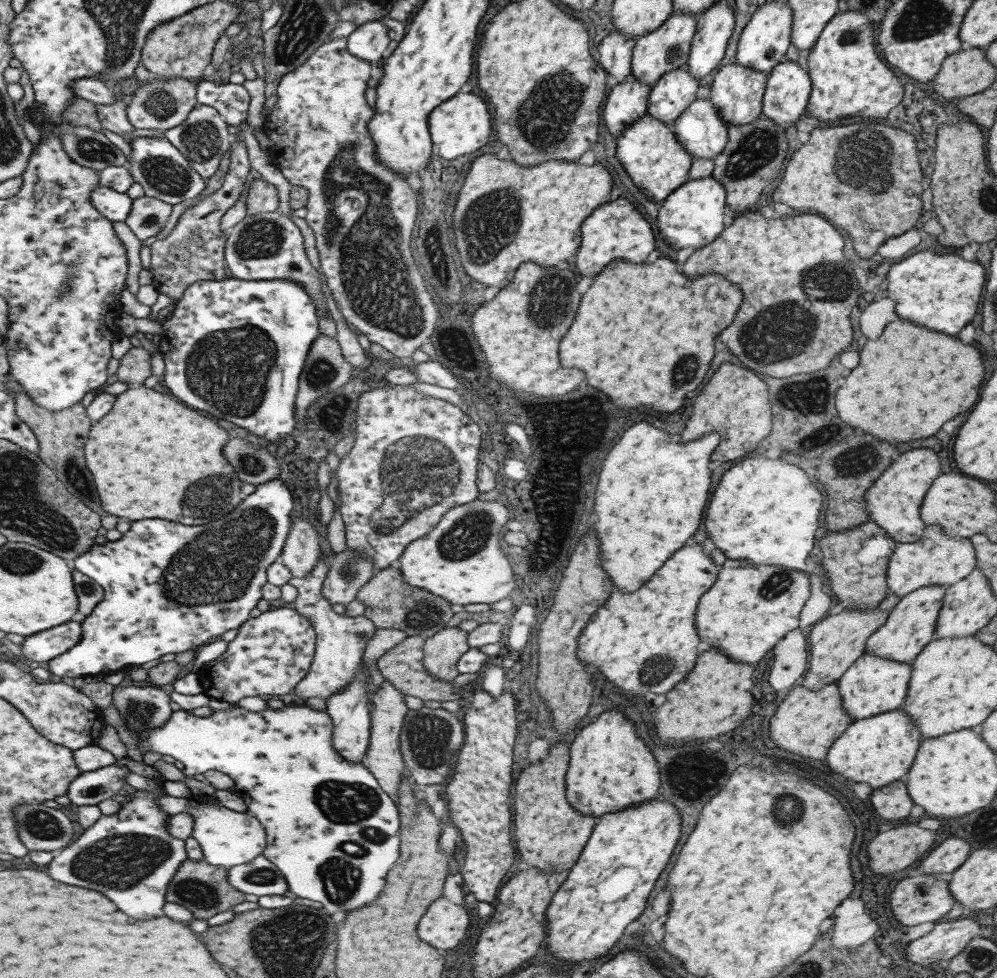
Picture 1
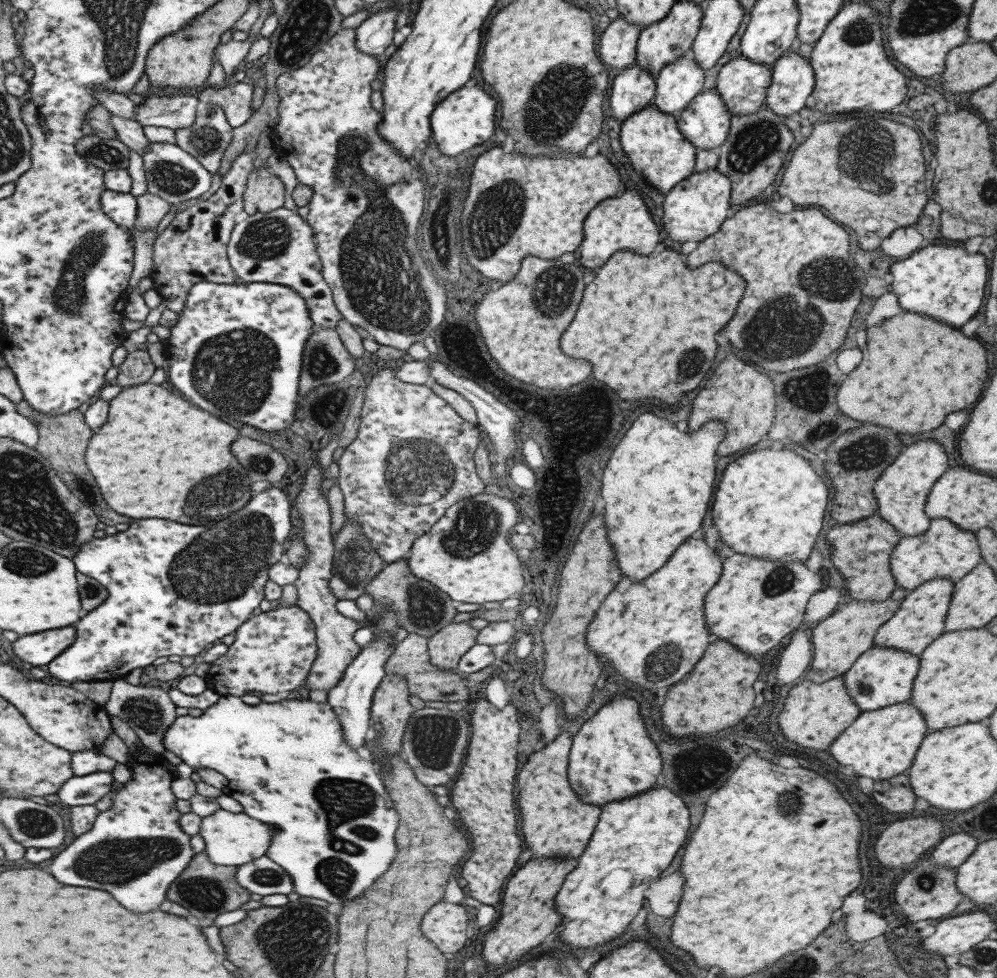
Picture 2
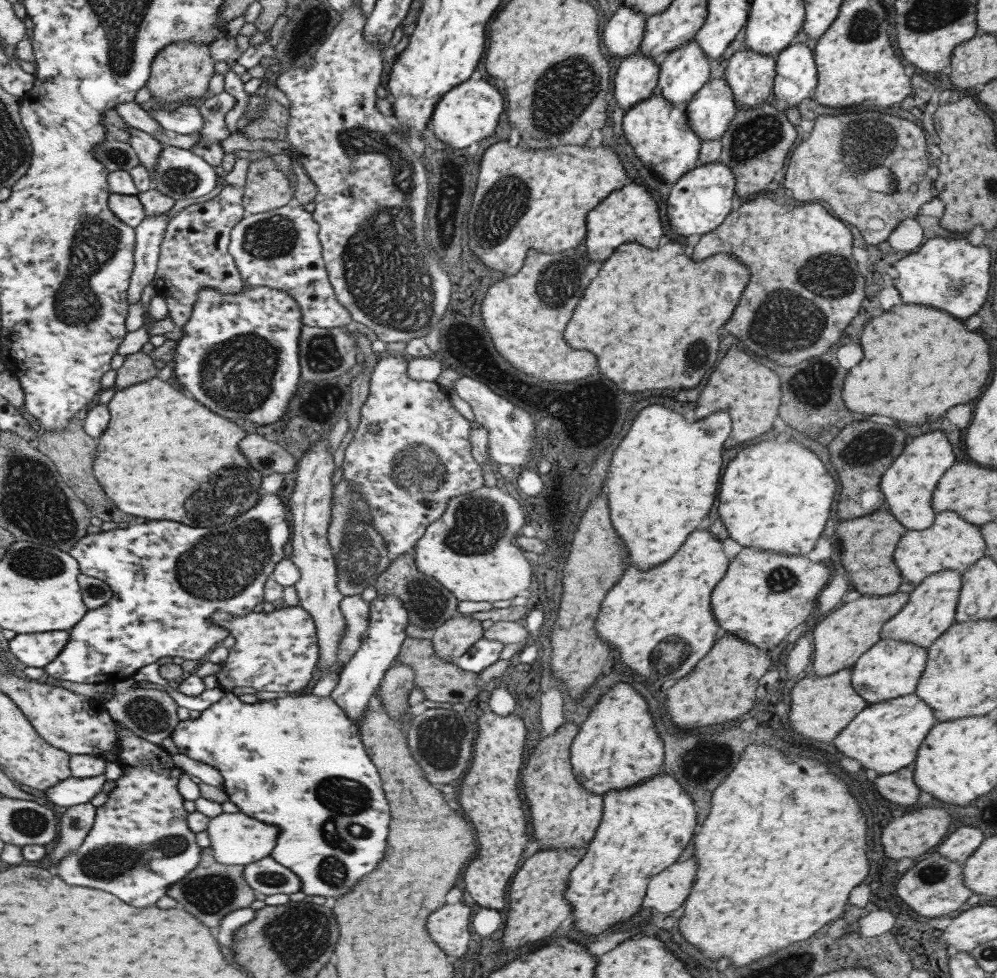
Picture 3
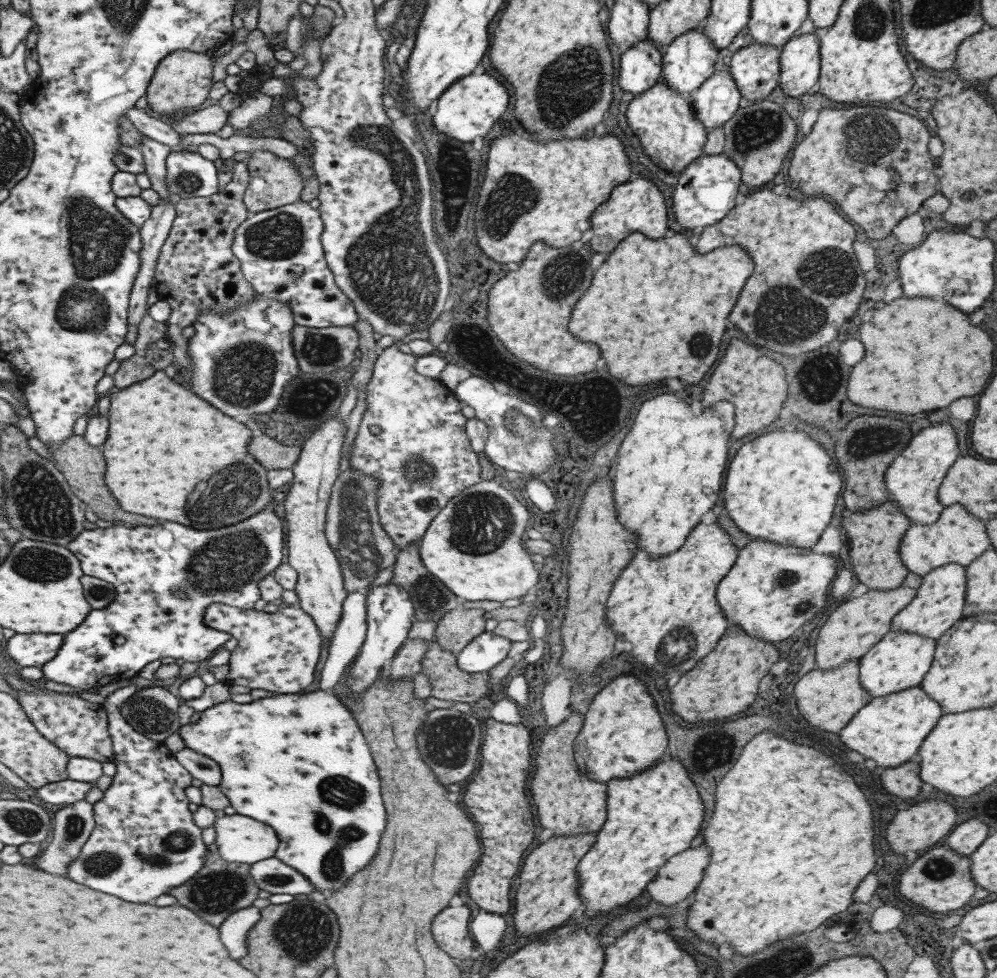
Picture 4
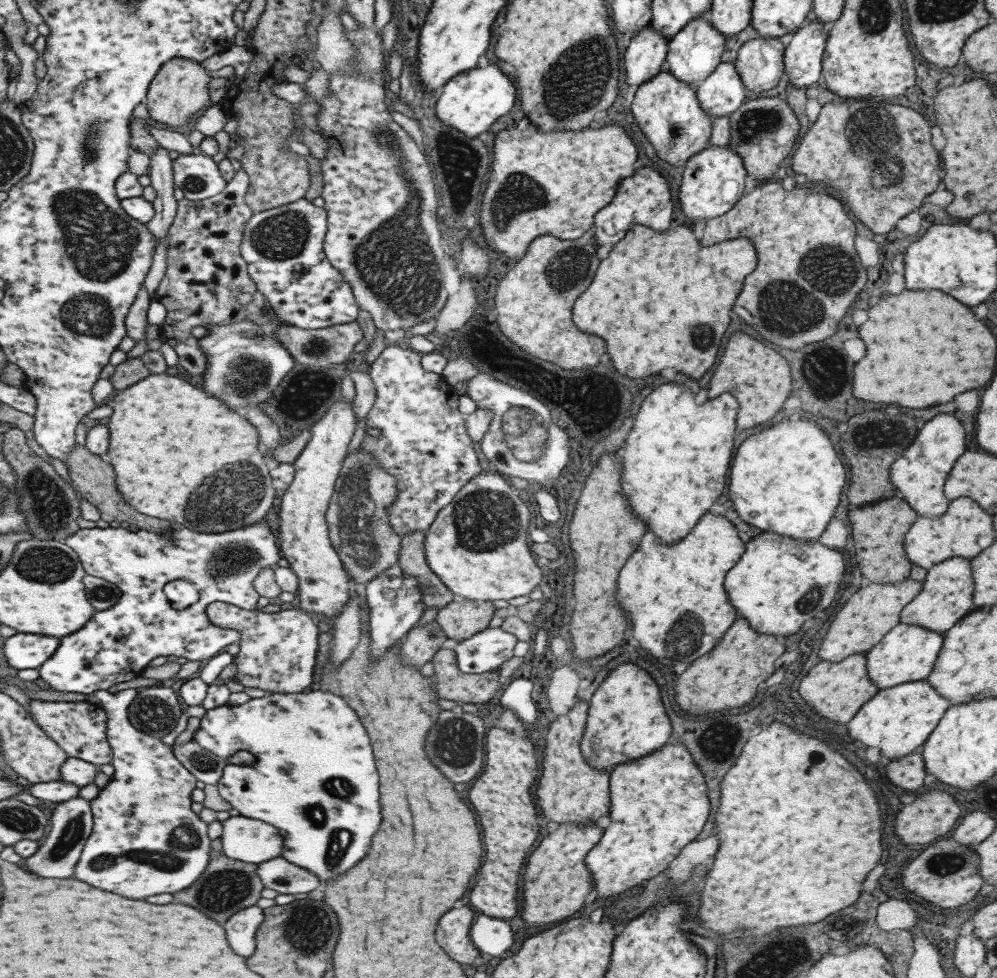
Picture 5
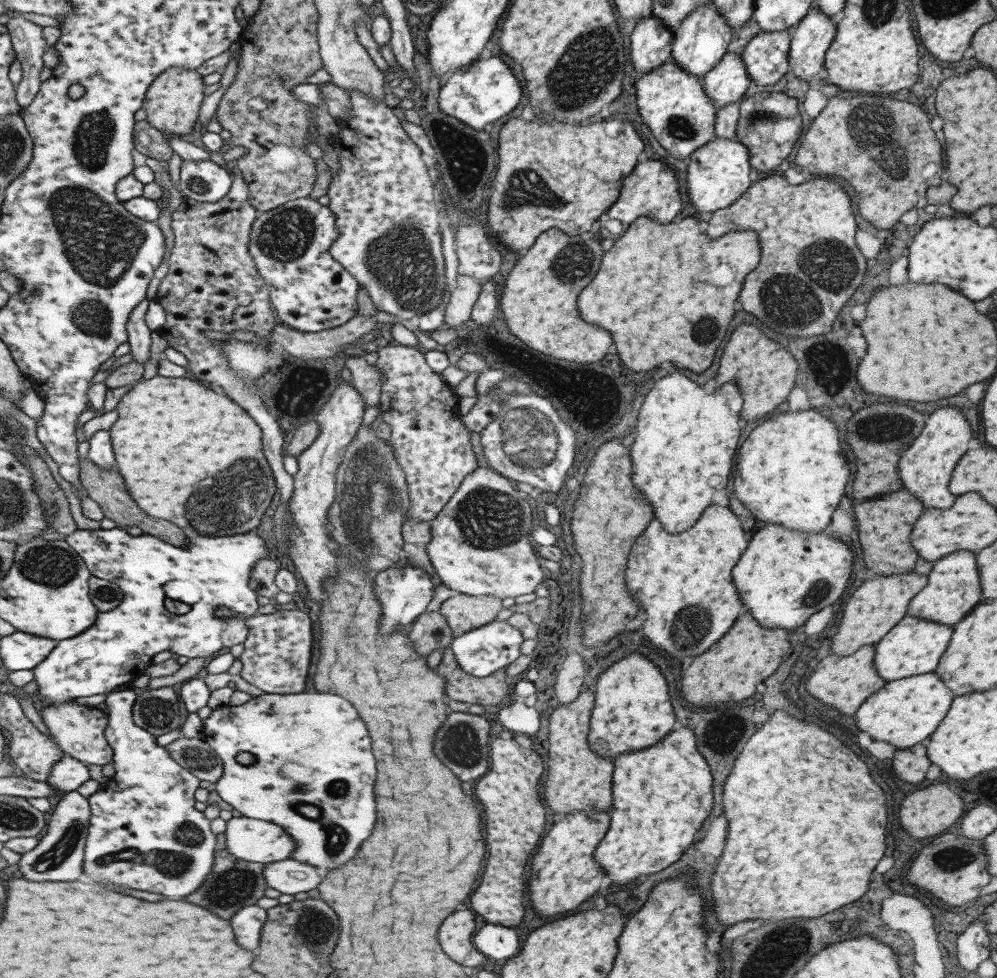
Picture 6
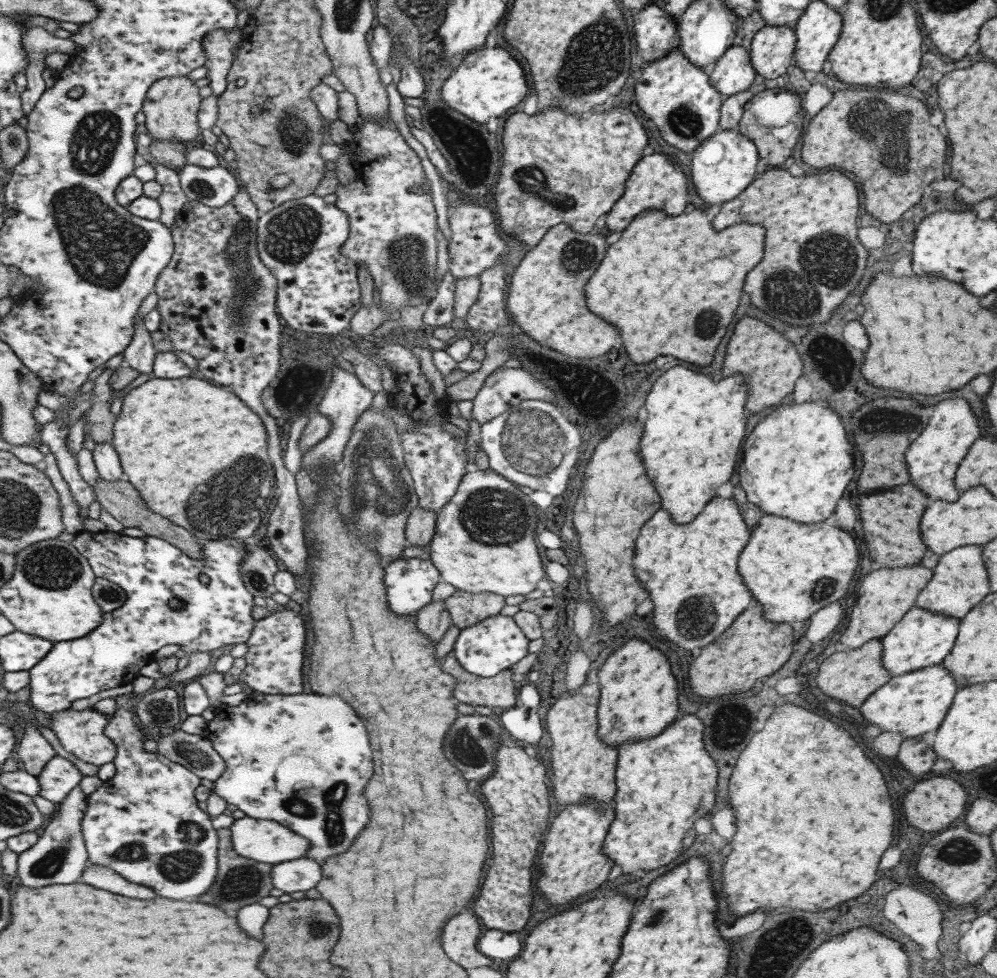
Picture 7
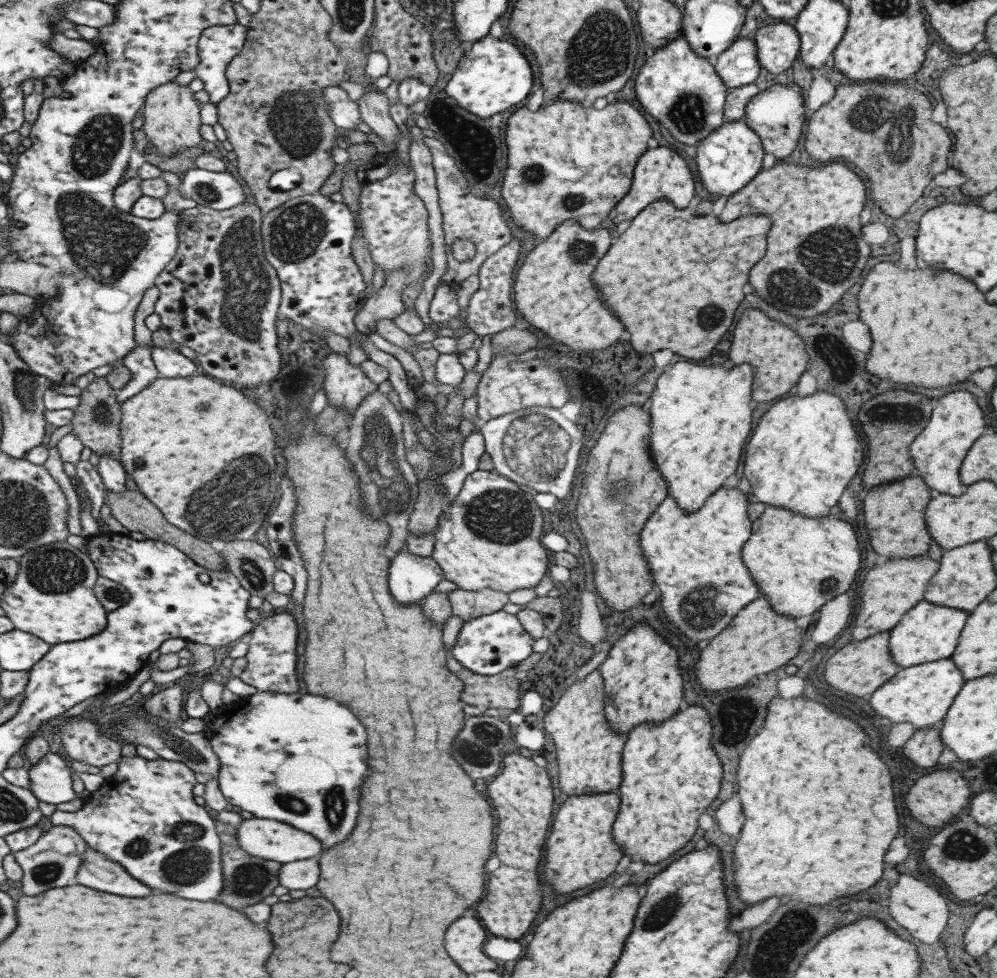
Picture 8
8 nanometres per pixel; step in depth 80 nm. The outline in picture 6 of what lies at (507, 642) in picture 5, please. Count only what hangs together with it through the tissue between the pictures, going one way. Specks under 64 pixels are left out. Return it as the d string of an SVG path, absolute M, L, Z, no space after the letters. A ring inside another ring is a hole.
M493 620L479 628L457 634L448 646L452 650L458 667L463 672L479 678L503 670L510 662L513 662L520 655L521 642L523 637L516 628L509 626L506 621Z

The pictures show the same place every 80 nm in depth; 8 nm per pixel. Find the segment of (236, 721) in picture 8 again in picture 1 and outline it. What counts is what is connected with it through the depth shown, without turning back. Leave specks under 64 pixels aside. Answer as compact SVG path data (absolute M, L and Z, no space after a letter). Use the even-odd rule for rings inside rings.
M295 701L292 705L284 705L281 709L269 709L269 707L266 707L266 709L263 709L263 711L259 712L251 712L247 711L245 709L242 709L237 705L237 703L232 704L232 709L225 709L225 711L215 711L213 715L209 715L207 717L199 717L194 716L189 711L179 709L173 711L169 718L163 722L163 724L160 724L158 727L152 728L152 729L143 729L142 731L134 730L137 733L138 738L138 744L137 748L140 750L141 754L145 754L150 750L151 752L158 752L162 755L171 756L171 758L174 758L177 763L181 764L182 770L181 772L187 777L187 778L193 778L195 774L203 774L205 771L219 771L222 773L225 773L231 780L233 780L235 786L231 789L232 793L241 797L241 800L244 800L245 808L247 808L247 813L249 816L253 816L255 820L258 820L261 823L261 826L264 828L264 831L266 832L265 835L265 848L262 850L262 855L269 860L269 863L276 866L277 870L281 872L281 875L283 875L283 878L285 879L285 882L288 886L288 891L293 893L295 896L298 896L299 898L307 898L307 900L315 901L315 902L321 902L321 906L323 906L323 910L331 916L333 912L347 912L347 910L355 910L355 908L361 908L361 906L365 906L367 902L371 902L373 898L377 898L377 894L381 892L381 888L383 888L383 884L385 884L385 876L387 876L387 870L393 866L393 862L397 860L397 852L399 852L399 840L397 840L397 830L399 830L399 814L397 814L397 808L393 806L393 801L381 790L381 787L378 785L378 782L373 778L373 775L370 774L368 769L363 766L361 762L349 762L348 760L345 760L344 758L341 758L332 747L332 728L331 728L331 721L329 720L329 715L324 710L315 710L314 708L309 708L307 705L303 704L301 701ZM343 842L353 842L353 844L357 844L361 850L363 850L363 854L361 856L347 856L343 850L341 850L341 844Z

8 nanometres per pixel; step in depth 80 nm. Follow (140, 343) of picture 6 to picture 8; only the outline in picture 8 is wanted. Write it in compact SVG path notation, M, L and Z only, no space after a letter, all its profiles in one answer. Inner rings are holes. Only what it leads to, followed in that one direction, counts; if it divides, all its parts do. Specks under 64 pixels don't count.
M135 345L122 356L120 364L129 369L130 378L127 385L114 390L117 403L121 404L131 396L137 395L137 392L141 392L147 384L151 384L158 377L150 352L151 347L148 345Z

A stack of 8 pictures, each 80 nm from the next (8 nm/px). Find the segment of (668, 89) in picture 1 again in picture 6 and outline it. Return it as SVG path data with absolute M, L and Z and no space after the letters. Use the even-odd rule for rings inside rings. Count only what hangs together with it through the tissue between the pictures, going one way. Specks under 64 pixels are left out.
M704 4L690 12L673 30L670 59L687 74L701 78L709 72L726 53L731 42L733 28L726 26L724 18L715 10L714 4Z

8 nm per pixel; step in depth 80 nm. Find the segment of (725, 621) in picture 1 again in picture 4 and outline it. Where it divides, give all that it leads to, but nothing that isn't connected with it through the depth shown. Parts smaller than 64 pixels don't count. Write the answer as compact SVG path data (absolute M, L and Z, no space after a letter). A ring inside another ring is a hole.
M749 540L737 551L734 563L727 574L717 583L715 600L725 620L735 624L747 636L760 638L765 642L779 642L797 634L802 624L826 603L828 590L839 568L839 561L834 554L817 554L814 548L786 546L768 540Z

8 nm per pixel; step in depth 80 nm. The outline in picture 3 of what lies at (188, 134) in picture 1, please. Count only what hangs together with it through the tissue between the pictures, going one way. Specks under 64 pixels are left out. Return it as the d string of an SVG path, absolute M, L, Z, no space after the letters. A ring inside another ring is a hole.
M218 94L197 104L203 124L196 132L198 140L189 148L193 154L200 156L209 166L217 166L222 161L224 152L219 143L225 140L230 132L225 127L223 116L231 110L235 99L228 94Z

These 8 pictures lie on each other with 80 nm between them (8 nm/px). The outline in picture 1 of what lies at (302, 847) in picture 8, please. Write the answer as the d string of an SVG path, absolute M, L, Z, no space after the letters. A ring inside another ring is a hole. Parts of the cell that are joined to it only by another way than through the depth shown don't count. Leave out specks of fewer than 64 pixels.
M205 798L200 807L189 805L189 799L186 799L187 806L184 812L193 819L193 828L191 829L191 838L197 842L202 852L202 860L214 867L236 867L239 864L249 863L257 855L262 854L265 848L266 832L258 820L249 816L247 812L235 812L229 810L216 800Z

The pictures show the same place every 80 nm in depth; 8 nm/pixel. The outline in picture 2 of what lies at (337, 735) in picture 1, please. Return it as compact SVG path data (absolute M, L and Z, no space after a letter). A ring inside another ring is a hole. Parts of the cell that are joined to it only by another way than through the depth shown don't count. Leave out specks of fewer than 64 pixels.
M383 608L384 614L375 620L373 624L379 628L379 638L376 641L370 641L369 646L361 647L359 654L349 663L345 669L341 681L326 692L326 702L331 707L338 723L341 725L342 737L349 748L359 748L366 741L370 734L370 702L373 692L379 685L379 682L386 675L383 670L383 664L389 655L393 652L395 645L389 645L389 637L394 630L399 628L396 623L396 616L392 610Z

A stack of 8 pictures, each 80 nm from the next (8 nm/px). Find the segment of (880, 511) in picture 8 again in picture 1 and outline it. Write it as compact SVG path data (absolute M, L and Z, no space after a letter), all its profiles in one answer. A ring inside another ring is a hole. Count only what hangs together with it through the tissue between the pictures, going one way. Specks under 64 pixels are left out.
M867 521L855 528L837 532L829 531L819 540L822 570L827 574L829 590L833 604L838 603L844 609L872 610L885 598L886 564L896 543L882 528L873 521Z

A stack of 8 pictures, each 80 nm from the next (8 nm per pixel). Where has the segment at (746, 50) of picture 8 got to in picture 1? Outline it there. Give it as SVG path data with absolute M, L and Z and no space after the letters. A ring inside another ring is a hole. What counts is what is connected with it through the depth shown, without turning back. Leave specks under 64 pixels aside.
M695 99L671 123L671 131L677 142L690 154L692 158L715 158L727 142L727 123L718 115L717 109L709 99Z

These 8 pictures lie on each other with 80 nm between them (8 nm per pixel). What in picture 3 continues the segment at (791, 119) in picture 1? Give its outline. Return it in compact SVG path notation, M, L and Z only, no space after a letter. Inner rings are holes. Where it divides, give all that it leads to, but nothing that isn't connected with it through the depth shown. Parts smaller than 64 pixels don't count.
M791 44L775 55L772 94L788 108L807 100L816 87L816 66L812 51L803 44Z

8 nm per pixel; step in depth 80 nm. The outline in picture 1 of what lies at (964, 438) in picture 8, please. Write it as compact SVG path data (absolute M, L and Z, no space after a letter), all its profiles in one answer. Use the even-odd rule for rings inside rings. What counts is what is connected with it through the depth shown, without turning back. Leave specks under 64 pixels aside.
M917 448L901 454L865 491L864 503L868 521L882 528L895 543L917 540L926 525L921 521L920 506L929 484L939 476L939 460L933 450Z

